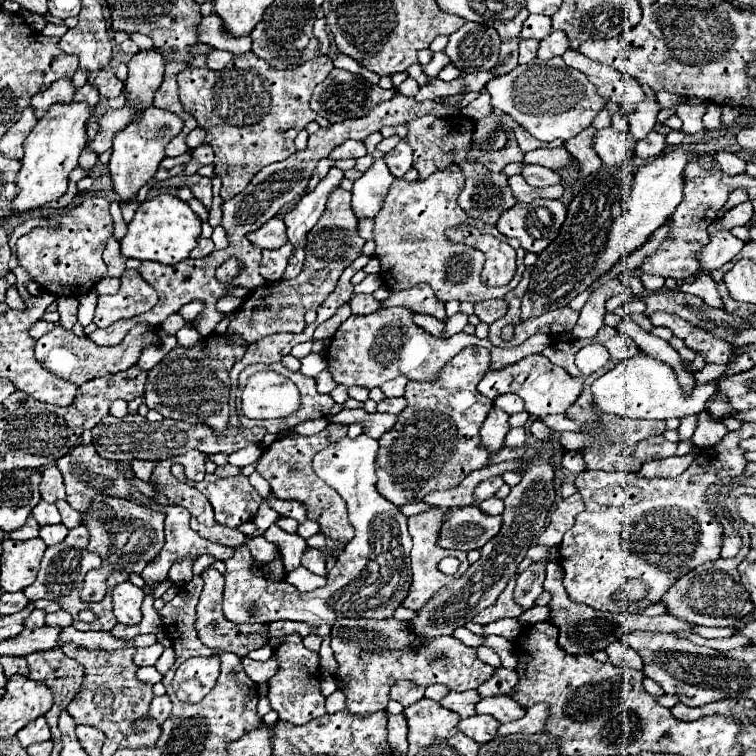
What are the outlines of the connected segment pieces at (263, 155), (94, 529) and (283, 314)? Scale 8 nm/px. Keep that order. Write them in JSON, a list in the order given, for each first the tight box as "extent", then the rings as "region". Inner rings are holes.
[{"extent":[178,52,334,200],"region":[[[246,52],[234,58],[234,66],[226,70],[210,70],[210,68],[186,68],[178,74],[178,94],[180,102],[188,112],[194,114],[198,124],[206,128],[206,144],[214,148],[214,168],[216,176],[222,180],[220,196],[224,200],[240,194],[252,176],[272,162],[280,162],[296,152],[294,138],[308,122],[316,118],[316,112],[310,110],[310,96],[316,84],[326,80],[334,64],[330,56],[318,56],[294,70],[276,70],[266,60],[254,56],[254,52]]]},{"extent":[82,496,164,602],"region":[[[98,496],[94,498],[94,504],[90,504],[90,512],[82,514],[82,524],[90,532],[90,542],[88,550],[98,552],[102,556],[102,566],[98,570],[92,570],[84,578],[84,588],[82,588],[82,600],[92,600],[98,602],[106,594],[106,578],[114,570],[122,572],[136,572],[140,574],[146,564],[162,550],[164,544],[164,514],[154,512],[146,506],[134,504],[130,500],[122,498],[112,498],[112,496]],[[106,518],[118,518],[120,524],[112,532],[106,532]]]},{"extent":[228,186,364,344],"region":[[[338,186],[334,188],[334,192],[330,192],[324,216],[310,230],[302,272],[292,280],[278,280],[252,292],[252,296],[248,296],[238,310],[228,314],[232,316],[228,332],[242,336],[242,340],[246,340],[248,344],[254,344],[256,340],[276,332],[302,332],[306,326],[305,313],[316,310],[322,300],[326,300],[326,296],[336,288],[344,268],[348,268],[362,254],[362,246],[364,238],[360,238],[356,230],[356,216],[350,208],[350,192]],[[254,298],[256,302],[260,300],[260,304],[254,304]],[[242,310],[244,314],[240,314],[238,318],[238,312]]]}]

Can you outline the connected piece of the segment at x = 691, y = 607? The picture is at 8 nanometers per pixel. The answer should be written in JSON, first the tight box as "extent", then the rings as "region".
{"extent":[662,536,754,626],"region":[[[750,536],[744,538],[744,546],[738,556],[734,558],[718,558],[710,564],[700,564],[694,568],[694,572],[688,572],[686,576],[680,576],[670,590],[662,596],[662,604],[672,616],[678,616],[682,620],[690,620],[690,624],[702,624],[702,626],[736,626],[744,616],[750,614],[754,608],[750,602],[750,594],[740,582],[738,564],[748,556],[750,550]]]}

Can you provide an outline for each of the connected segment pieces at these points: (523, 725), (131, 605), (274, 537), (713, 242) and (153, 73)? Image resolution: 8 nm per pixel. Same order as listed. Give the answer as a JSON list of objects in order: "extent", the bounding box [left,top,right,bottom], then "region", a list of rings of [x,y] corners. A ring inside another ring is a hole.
[{"extent":[498,704,548,736],"region":[[[534,704],[530,708],[526,708],[526,714],[518,720],[500,724],[498,734],[500,736],[508,736],[508,734],[516,734],[516,732],[524,732],[524,734],[538,734],[544,730],[544,722],[548,718],[548,708],[546,704]]]},{"extent":[112,582,144,624],"region":[[[132,582],[116,584],[112,590],[114,600],[114,616],[120,624],[138,624],[142,618],[140,604],[144,600],[144,590],[134,586]]]},{"extent":[264,524,306,572],"region":[[[272,524],[266,532],[264,538],[270,540],[272,544],[278,544],[280,552],[282,552],[282,560],[284,560],[284,568],[286,572],[294,570],[300,566],[300,556],[306,548],[306,540],[298,534],[288,534],[284,530],[280,530],[276,524]]]},{"extent":[698,232,744,272],"region":[[[718,232],[710,236],[710,244],[698,254],[700,268],[706,272],[712,272],[714,268],[720,268],[722,264],[730,262],[740,250],[744,242],[734,238],[730,232]]]},{"extent":[126,48,164,116],"region":[[[158,48],[140,50],[130,58],[126,90],[128,90],[128,100],[138,102],[136,116],[144,108],[152,106],[154,92],[162,84],[162,74],[164,74],[164,60]]]}]

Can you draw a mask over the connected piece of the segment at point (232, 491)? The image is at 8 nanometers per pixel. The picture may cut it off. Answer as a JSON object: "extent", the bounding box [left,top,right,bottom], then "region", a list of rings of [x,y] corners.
{"extent":[194,474,256,528],"region":[[[206,474],[206,478],[202,482],[194,482],[194,486],[210,500],[220,524],[238,528],[242,522],[252,518],[248,508],[252,508],[250,500],[256,492],[246,476],[238,474],[218,478],[216,474]]]}

